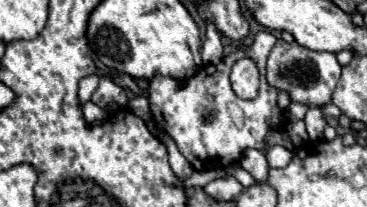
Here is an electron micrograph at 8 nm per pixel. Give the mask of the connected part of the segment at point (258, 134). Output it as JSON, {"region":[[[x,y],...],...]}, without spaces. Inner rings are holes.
{"region":[[[258,32],[254,44],[246,50],[238,50],[222,58],[218,66],[204,66],[188,82],[180,82],[168,76],[154,76],[150,82],[150,110],[156,124],[176,142],[182,156],[194,166],[200,168],[226,168],[240,160],[246,148],[264,148],[264,138],[274,126],[276,110],[276,128],[284,124],[284,114],[276,106],[278,90],[270,88],[266,82],[266,58],[276,44],[272,32]],[[240,58],[252,58],[260,70],[260,88],[254,100],[238,98],[230,88],[230,70],[232,64]],[[254,138],[254,140],[252,140]]]}

